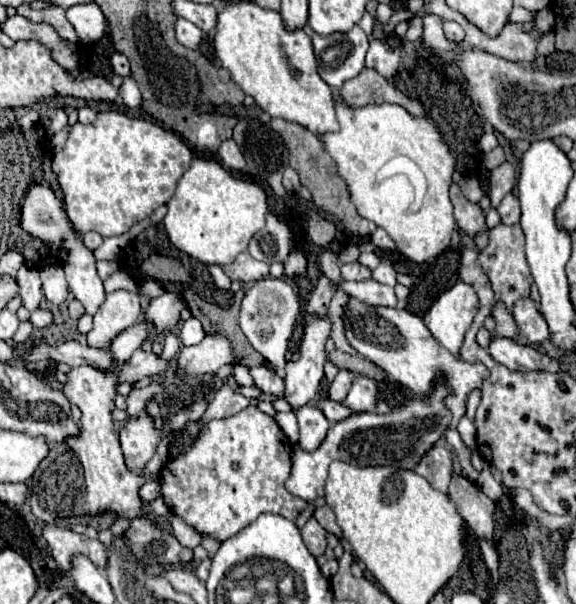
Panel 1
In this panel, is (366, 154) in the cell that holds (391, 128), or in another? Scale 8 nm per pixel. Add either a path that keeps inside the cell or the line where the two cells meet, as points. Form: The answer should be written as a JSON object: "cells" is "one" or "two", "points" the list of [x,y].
{"cells":"one","points":[[380,145]]}

